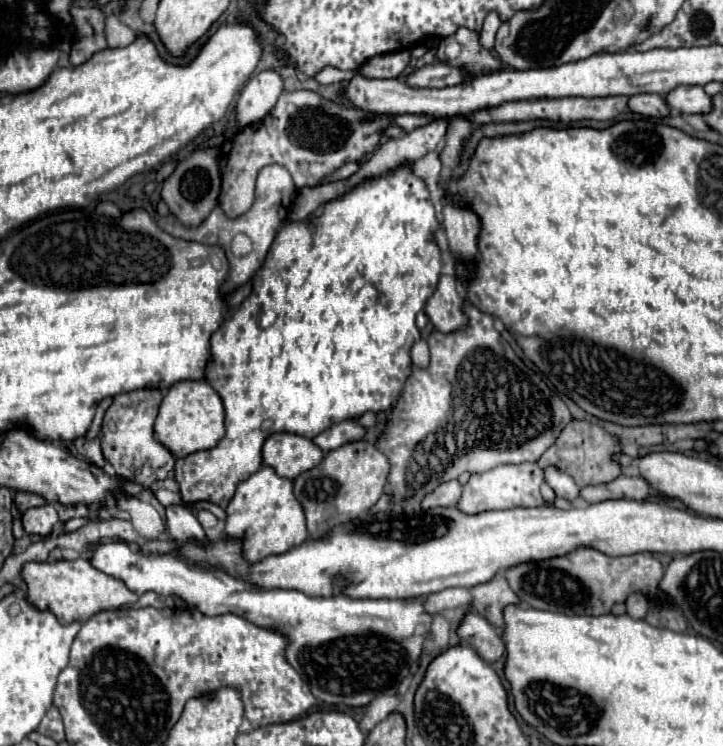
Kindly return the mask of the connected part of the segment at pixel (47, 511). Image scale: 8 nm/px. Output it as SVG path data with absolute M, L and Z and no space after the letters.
M53 505L35 507L23 513L23 529L25 533L37 533L37 535L51 535L55 523L59 521L57 511Z

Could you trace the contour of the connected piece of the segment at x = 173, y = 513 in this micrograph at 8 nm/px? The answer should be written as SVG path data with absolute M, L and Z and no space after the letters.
M181 505L167 507L167 529L177 543L187 543L187 541L205 543L207 541L207 535L201 523L197 521L197 517L193 515L193 511Z

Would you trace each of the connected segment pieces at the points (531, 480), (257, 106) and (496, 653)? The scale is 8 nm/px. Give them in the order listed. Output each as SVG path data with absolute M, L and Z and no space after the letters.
M519 463L519 465L501 465L485 473L475 473L463 485L463 497L457 505L461 511L475 515L489 509L513 509L513 507L541 507L545 505L539 487L543 483L543 469L537 463Z
M265 69L257 73L239 95L237 101L239 127L263 119L275 107L281 91L283 91L283 79L275 69Z
M475 611L465 613L465 617L461 619L461 623L457 627L457 635L467 645L475 647L479 657L489 663L501 659L505 653L505 645L503 645L501 635L495 633L491 623L485 617L477 615Z

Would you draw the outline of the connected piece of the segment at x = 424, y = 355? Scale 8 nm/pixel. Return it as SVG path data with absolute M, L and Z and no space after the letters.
M421 339L415 346L411 349L411 358L412 362L421 368L425 368L429 365L430 362L430 352L428 348L428 344L424 339Z

